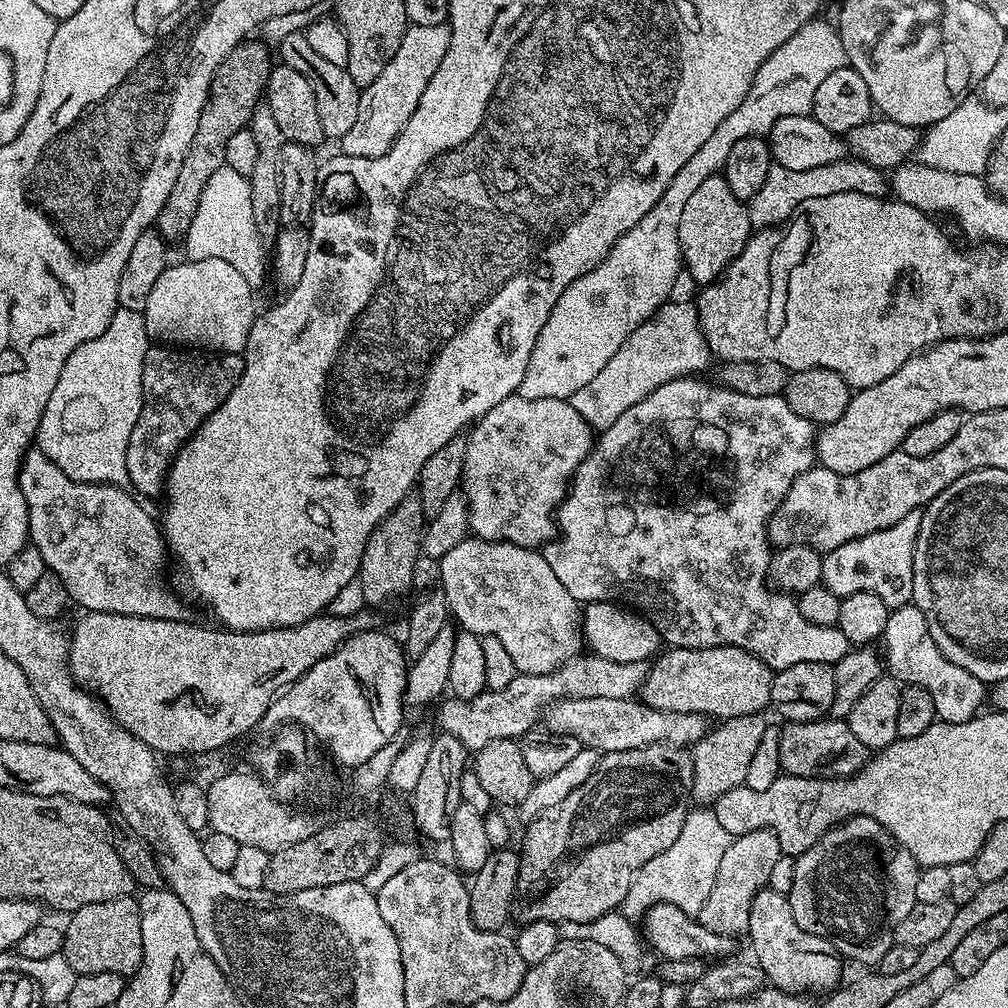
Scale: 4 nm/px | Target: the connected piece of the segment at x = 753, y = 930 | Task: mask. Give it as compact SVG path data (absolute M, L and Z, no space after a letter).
M768 887L761 890L750 906L746 939L752 943L755 963L760 965L764 979L771 987L797 994L827 994L841 983L845 961L829 940L802 930L802 926L794 922L787 895L775 893Z

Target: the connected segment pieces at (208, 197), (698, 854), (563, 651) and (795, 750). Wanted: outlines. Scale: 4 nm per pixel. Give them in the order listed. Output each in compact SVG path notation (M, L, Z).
M227 166L214 170L210 182L206 182L206 190L202 190L202 198L198 198L198 210L194 210L194 218L190 222L190 230L184 235L182 247L183 255L190 260L222 258L222 262L230 262L230 266L246 278L252 289L260 290L264 284L266 244L258 234L258 226L254 226L247 176Z
M704 806L697 809L697 812L696 809L689 811L674 843L658 854L658 858L650 858L650 862L642 866L628 891L627 907L647 910L655 904L669 904L687 916L699 917L702 902L706 902L710 889L714 887L714 878L718 878L722 854L726 854L726 846L730 846L733 836L722 827L722 822L718 822L715 811Z
M466 538L458 542L458 546L450 550L450 554L442 557L438 562L438 568L438 588L446 594L451 619L465 632L473 632L478 637L498 638L498 642L502 642L502 646L510 653L517 673L546 674L561 668L573 657L581 655L582 636L578 631L581 609L577 600L570 598L566 586L558 582L554 570L550 570L550 562L546 562L544 555L537 549L523 548L501 540Z
M847 719L807 720L801 724L785 723L778 738L781 773L789 776L823 776L843 778L853 776L870 759L870 749L854 738Z

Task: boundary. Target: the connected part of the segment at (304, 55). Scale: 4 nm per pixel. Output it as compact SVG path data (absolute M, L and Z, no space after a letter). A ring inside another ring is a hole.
M288 32L280 40L280 57L285 64L289 64L306 82L310 82L310 90L314 90L314 102L318 102L318 118L322 122L325 137L339 138L354 126L358 118L358 102L360 101L361 88L356 85L354 78L350 78L347 68L334 66L327 58L321 58L310 42L306 42L304 32Z

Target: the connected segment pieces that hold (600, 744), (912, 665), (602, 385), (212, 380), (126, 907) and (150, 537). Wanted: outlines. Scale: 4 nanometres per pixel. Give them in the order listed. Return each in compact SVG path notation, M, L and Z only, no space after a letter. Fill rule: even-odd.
M570 698L559 700L544 709L542 724L549 732L578 738L585 748L593 748L601 754L641 748L647 744L673 744L675 748L694 746L710 730L709 717L690 712L654 710L629 698Z
M909 602L903 604L901 608L889 611L882 637L883 644L882 656L892 679L904 686L913 684L926 690L926 694L934 698L937 721L945 724L966 722L972 720L985 707L984 681L974 678L970 670L962 670L962 666L950 662L950 658L946 658L942 650L938 650L938 642L934 642L930 626L926 626L926 618L915 604Z
M669 299L653 316L646 318L646 322L622 342L622 346L618 346L614 358L602 366L601 372L572 396L572 405L592 429L603 430L618 422L618 414L626 414L630 406L642 402L642 398L658 390L658 386L681 376L703 373L700 371L707 366L708 360L708 344L704 341L704 331L700 329L695 303Z
M180 346L149 347L142 366L144 405L138 414L138 422L134 422L130 446L126 446L126 470L130 474L132 488L141 497L156 496L159 492L161 495L165 491L168 468L172 465L176 453L200 427L201 422L230 394L243 372L244 357L234 352L205 354L200 350L185 350Z
M131 895L110 902L94 902L67 917L62 955L81 976L86 974L118 974L129 977L142 963L142 918L140 901Z
M29 450L24 453L24 460L20 463L20 489L22 498L26 498L26 510L28 511L28 538L36 547L38 554L46 562L48 571L54 573L58 578L62 578L62 586L66 586L66 594L73 605L77 604L84 612L113 612L114 614L126 614L127 616L141 616L142 618L158 618L159 620L183 620L184 604L168 588L160 585L160 567L164 564L166 557L166 545L161 525L139 504L141 501L127 488L119 488L113 484L83 484L58 470L46 454L39 450Z

